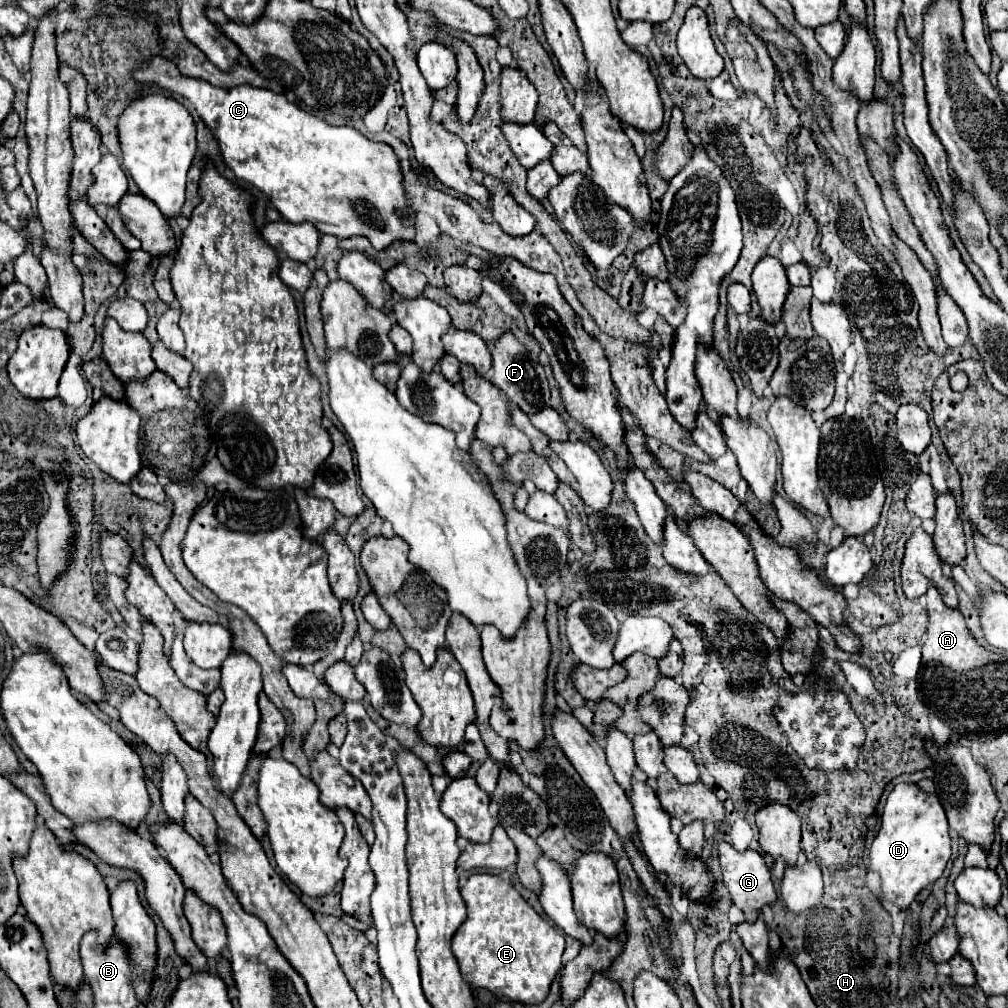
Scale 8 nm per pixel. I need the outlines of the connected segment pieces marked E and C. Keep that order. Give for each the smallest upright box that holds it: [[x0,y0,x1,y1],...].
[[452,874,564,1004],[132,56,414,250]]

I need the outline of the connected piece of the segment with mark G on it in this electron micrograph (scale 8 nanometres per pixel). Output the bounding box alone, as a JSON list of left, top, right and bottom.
[718,842,778,922]

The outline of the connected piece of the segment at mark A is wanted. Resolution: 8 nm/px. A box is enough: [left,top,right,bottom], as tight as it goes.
[920,586,998,674]

